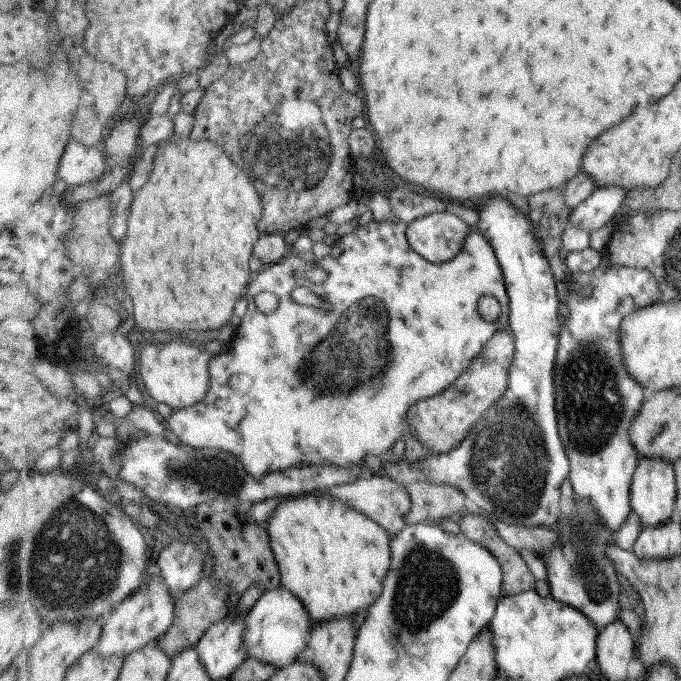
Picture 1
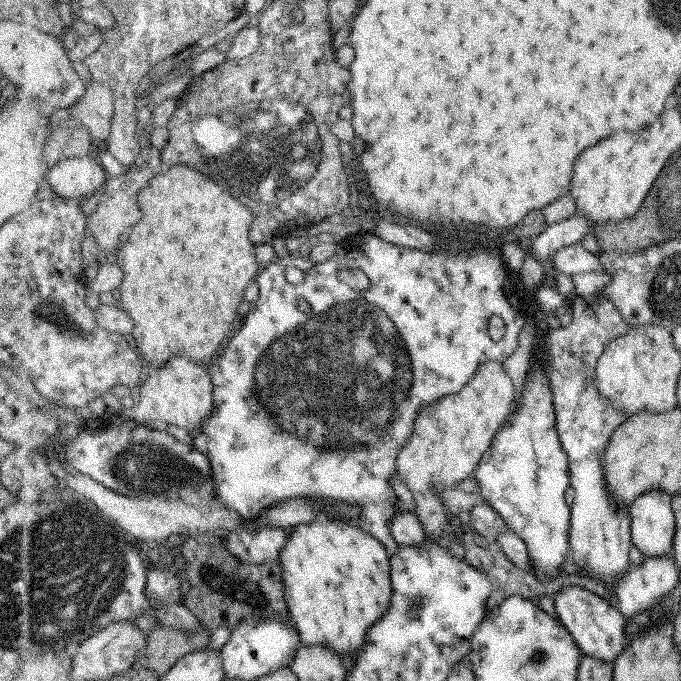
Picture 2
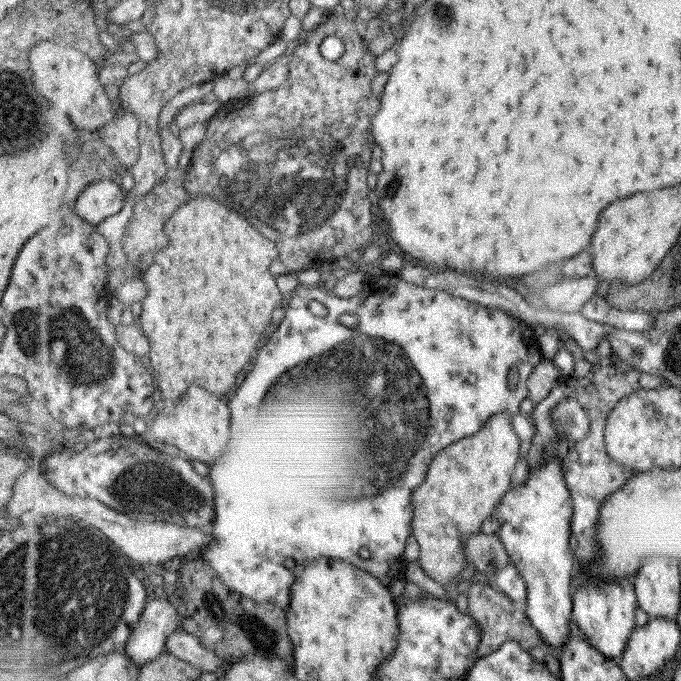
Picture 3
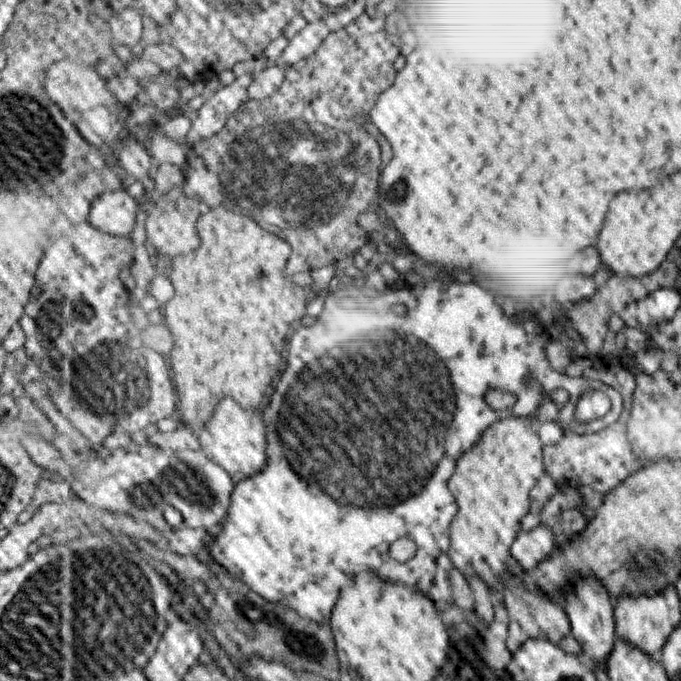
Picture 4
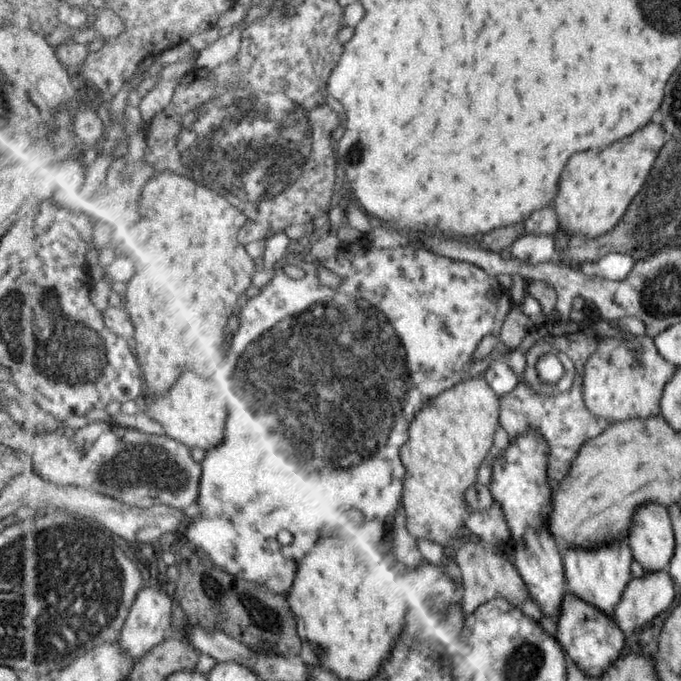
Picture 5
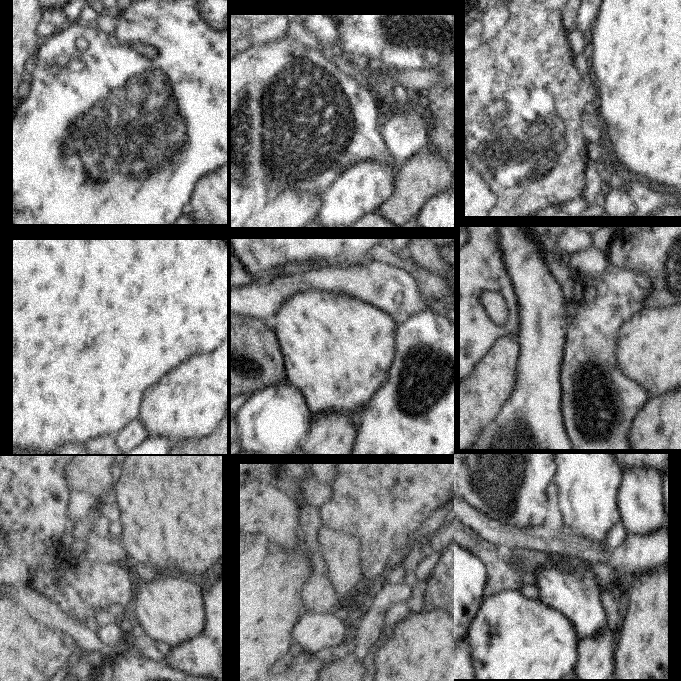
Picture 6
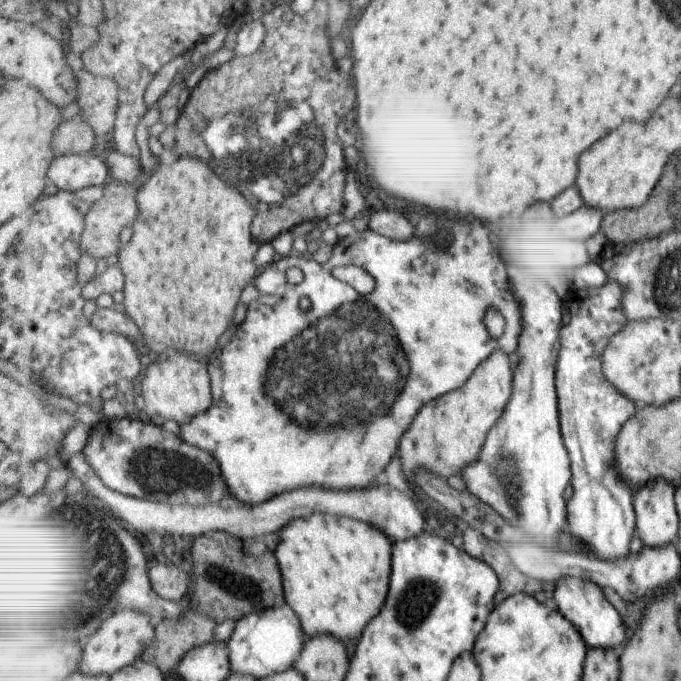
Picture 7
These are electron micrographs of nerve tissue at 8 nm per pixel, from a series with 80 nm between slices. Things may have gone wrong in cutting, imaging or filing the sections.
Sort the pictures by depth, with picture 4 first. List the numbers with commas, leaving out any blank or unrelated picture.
4, 5, 3, 2, 7, 6, 1

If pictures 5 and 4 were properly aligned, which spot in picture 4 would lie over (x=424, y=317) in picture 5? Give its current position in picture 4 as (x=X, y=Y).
(x=472, y=348)

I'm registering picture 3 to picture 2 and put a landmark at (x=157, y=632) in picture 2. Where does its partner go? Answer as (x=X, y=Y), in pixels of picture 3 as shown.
(x=158, y=656)

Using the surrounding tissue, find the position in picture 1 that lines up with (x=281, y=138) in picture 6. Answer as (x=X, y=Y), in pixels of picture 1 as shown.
(x=51, y=578)

